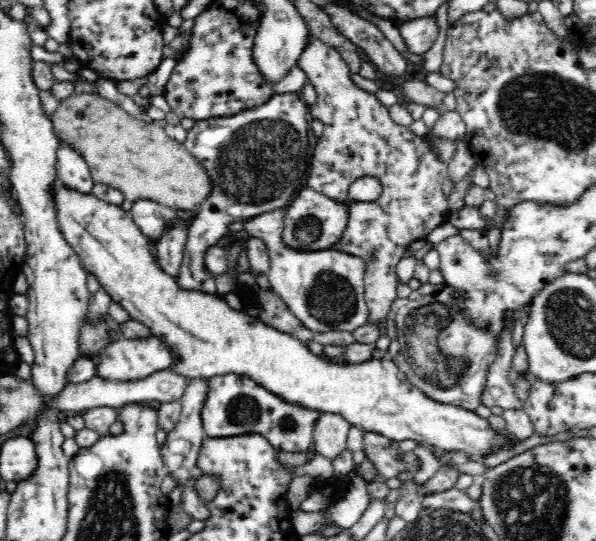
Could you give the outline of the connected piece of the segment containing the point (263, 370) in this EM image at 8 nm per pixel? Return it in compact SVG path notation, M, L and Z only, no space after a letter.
M58 176L51 182L51 195L55 201L58 228L79 257L79 263L85 267L85 271L95 276L101 289L111 297L111 302L116 302L127 311L129 323L139 321L149 329L151 335L160 337L172 354L173 362L170 368L189 381L193 378L210 379L212 376L224 374L249 377L287 403L307 410L341 415L351 426L362 432L381 434L398 443L403 440L416 440L418 444L426 442L447 453L463 452L469 462L482 462L487 456L513 449L523 442L511 437L506 429L497 433L487 418L477 415L473 410L429 398L415 387L388 357L347 363L315 355L309 351L307 344L297 337L251 317L245 309L232 308L223 296L181 288L177 279L160 267L155 256L151 254L149 240L136 226L130 211L125 211L121 206L105 202L91 192L77 192L65 186Z

